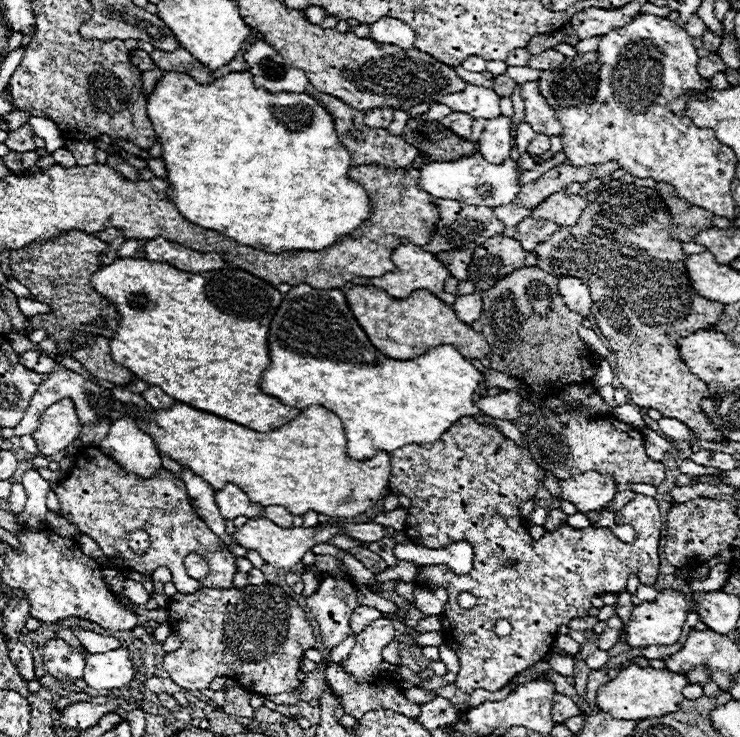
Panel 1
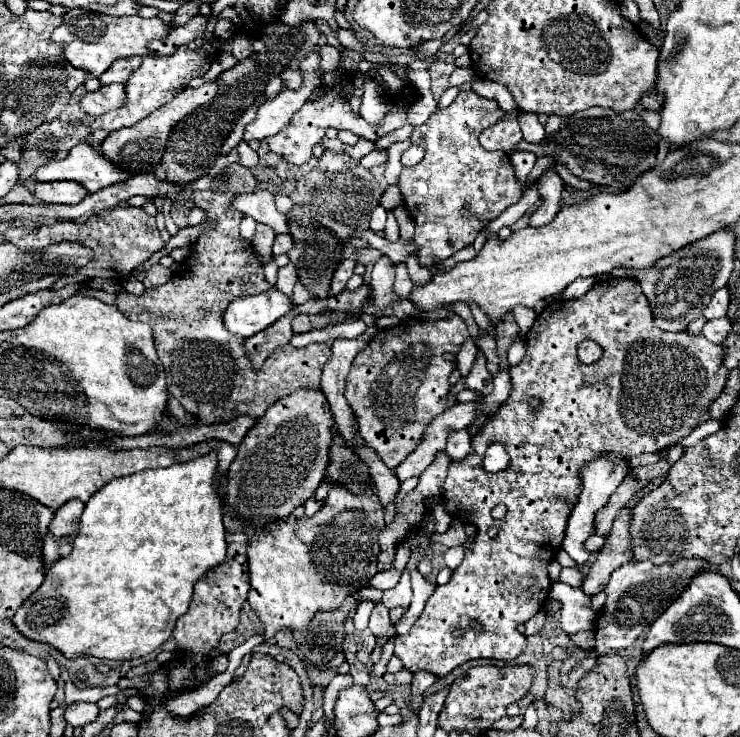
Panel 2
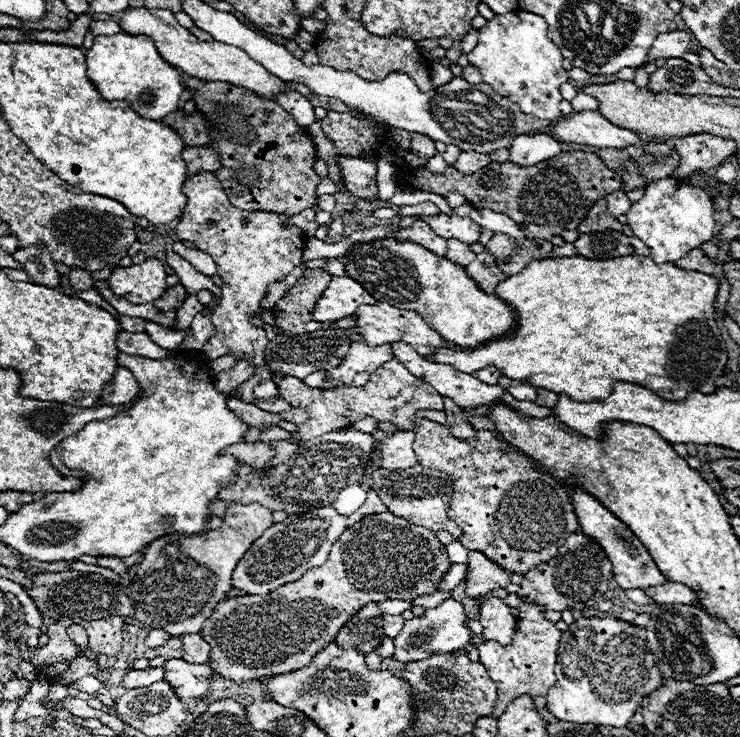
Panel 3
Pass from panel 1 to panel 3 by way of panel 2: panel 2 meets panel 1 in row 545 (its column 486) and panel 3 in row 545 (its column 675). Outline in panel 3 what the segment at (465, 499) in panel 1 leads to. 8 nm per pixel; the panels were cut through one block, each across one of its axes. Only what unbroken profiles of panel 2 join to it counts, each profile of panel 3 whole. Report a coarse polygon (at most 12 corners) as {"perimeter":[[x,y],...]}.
{"perimeter":[[390,512],[200,630],[238,684],[312,662],[366,602],[438,592],[432,530]]}

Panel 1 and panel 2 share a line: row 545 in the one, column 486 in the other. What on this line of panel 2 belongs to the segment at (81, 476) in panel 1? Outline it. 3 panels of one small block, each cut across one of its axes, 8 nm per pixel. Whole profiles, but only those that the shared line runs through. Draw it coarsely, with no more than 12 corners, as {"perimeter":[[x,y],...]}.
{"perimeter":[[460,92],[412,130],[400,174],[420,266],[474,242],[522,198],[508,154],[478,144],[504,118]]}

